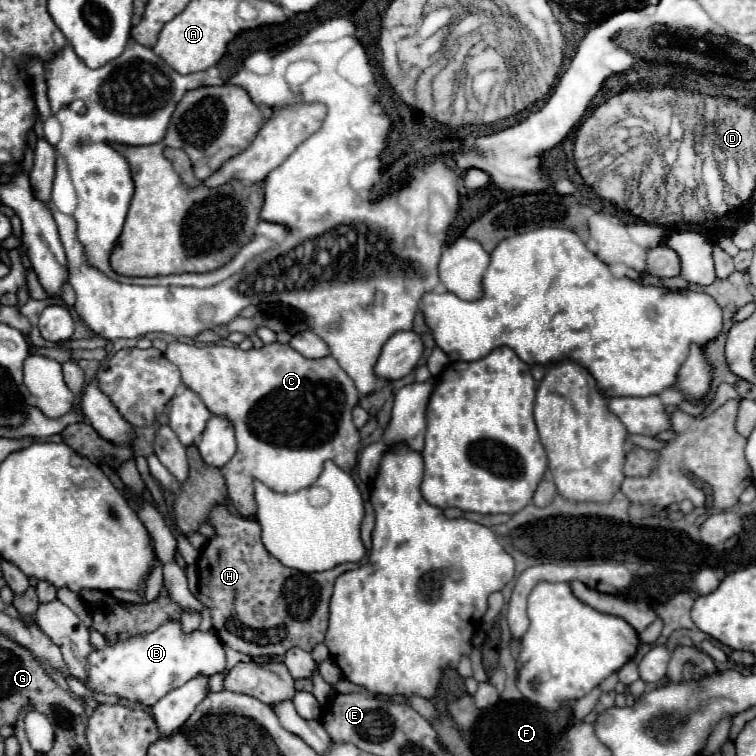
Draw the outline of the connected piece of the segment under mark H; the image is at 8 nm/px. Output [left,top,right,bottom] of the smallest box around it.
[196,504,342,656]

